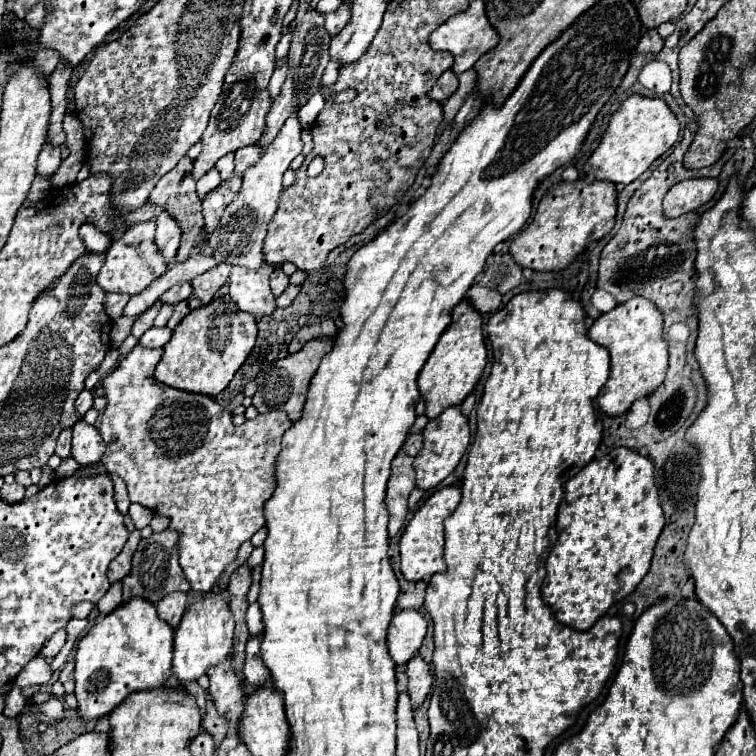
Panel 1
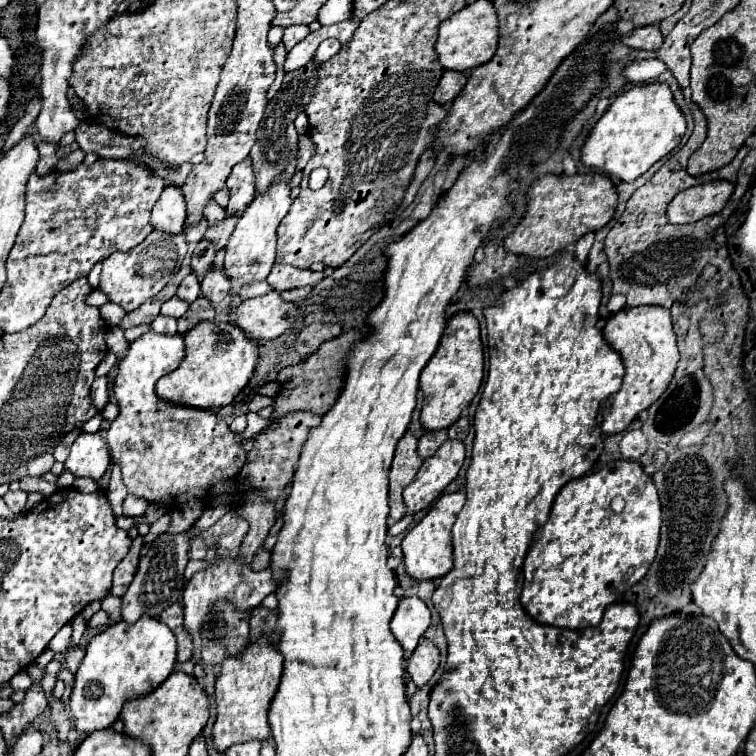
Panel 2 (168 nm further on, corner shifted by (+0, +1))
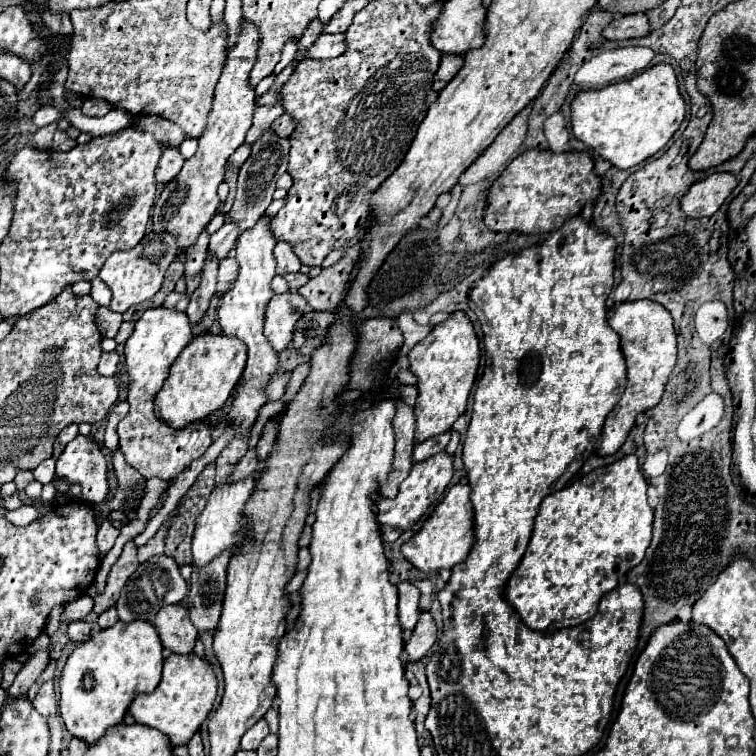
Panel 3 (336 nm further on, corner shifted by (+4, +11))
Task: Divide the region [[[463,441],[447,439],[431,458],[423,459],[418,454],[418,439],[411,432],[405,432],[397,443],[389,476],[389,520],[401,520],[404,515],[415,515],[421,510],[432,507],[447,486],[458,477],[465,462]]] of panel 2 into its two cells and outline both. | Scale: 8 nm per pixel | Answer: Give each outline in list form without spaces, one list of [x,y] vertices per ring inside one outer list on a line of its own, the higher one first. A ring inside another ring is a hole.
[[[405,432],[397,443],[389,476],[389,520],[394,522],[404,516],[403,491],[413,482],[424,459],[418,454],[418,439]]]
[[[447,439],[437,453],[426,458],[413,482],[403,491],[404,515],[415,515],[432,507],[447,486],[458,477],[465,462],[463,441]]]

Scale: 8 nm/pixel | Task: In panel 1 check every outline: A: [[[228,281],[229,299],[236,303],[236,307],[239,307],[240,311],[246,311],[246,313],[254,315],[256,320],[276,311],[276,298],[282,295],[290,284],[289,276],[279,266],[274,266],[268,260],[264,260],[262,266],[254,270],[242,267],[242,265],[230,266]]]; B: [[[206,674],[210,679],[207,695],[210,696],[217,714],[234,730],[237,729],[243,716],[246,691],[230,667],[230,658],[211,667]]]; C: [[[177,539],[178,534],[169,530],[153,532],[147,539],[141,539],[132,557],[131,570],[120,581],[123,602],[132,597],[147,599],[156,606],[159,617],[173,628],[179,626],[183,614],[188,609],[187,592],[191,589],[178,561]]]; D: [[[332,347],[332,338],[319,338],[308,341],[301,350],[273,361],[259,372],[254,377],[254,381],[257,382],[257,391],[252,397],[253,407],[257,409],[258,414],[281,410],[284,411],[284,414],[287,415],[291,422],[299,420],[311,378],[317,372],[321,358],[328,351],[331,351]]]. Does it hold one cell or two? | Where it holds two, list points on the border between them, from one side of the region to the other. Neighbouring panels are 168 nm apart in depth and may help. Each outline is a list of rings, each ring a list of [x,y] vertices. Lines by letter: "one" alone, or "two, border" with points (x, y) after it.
A: two, border (275, 266), (270, 273), (268, 285), (271, 293), (276, 297)
B: one
C: two, border (186, 592), (174, 591), (165, 594), (157, 602), (156, 606)
D: one

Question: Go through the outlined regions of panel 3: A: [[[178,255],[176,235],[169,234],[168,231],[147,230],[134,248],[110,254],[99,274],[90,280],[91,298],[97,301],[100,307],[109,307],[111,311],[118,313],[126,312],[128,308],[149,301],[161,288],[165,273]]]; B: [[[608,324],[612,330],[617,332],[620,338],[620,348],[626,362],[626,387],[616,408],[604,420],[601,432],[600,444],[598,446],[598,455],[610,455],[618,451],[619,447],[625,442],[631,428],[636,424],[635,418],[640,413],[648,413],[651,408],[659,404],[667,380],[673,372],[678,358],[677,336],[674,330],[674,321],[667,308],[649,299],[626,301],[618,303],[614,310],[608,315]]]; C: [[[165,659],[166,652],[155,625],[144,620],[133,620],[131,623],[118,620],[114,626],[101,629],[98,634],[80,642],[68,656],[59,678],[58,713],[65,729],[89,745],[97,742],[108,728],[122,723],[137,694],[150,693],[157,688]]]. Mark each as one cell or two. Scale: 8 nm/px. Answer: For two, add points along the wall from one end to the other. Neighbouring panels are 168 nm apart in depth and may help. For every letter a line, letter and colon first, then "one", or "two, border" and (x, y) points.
A: two, border (98, 274), (98, 277), (110, 290), (109, 306)
B: one
C: one

